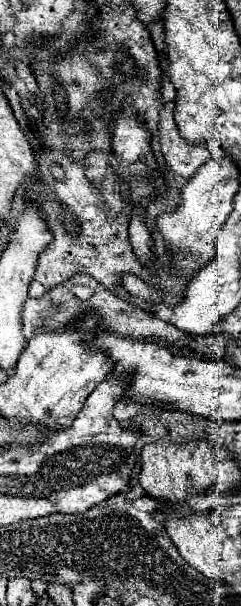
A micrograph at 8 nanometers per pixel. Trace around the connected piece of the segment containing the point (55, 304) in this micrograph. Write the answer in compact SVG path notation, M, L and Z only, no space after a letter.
M77 273L73 279L53 287L49 293L45 293L39 299L27 299L23 305L23 335L29 341L33 335L37 335L39 331L53 331L53 329L61 329L65 325L69 325L73 321L73 317L81 315L85 309L97 309L97 313L101 313L101 317L105 317L105 325L109 325L109 331L115 331L119 335L125 337L135 337L135 339L153 339L153 337L165 337L165 341L181 341L185 337L181 337L181 333L177 333L177 329L173 329L173 325L161 321L155 315L145 313L143 309L133 307L131 303L119 299L113 291L107 291L101 283L97 283L93 277Z

